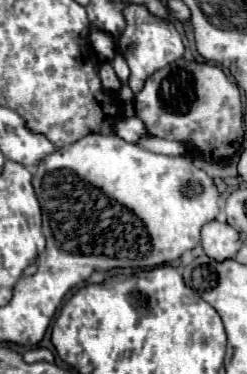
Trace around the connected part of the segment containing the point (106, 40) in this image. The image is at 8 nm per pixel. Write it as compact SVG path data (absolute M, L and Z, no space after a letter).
M101 30L93 32L91 34L91 46L99 56L105 56L105 60L113 60L113 56L115 56L115 40L109 34L105 34Z

